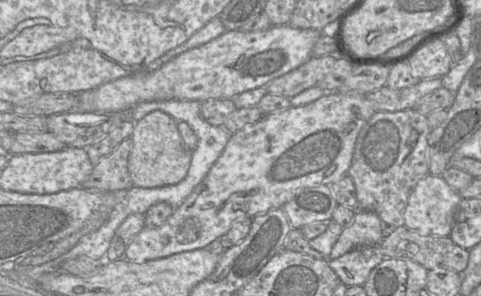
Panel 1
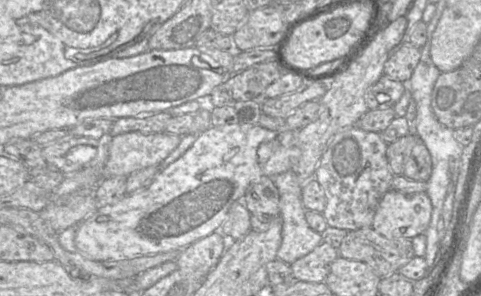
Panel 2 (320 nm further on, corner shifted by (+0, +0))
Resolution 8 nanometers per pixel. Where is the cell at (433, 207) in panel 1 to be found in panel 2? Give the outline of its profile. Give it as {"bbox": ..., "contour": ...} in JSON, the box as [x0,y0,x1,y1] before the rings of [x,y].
{"bbox":[371,190,432,238],"contour":[[[389,190],[378,204],[371,227],[387,238],[413,238],[426,231],[431,214],[432,203],[426,192],[405,194]]]}

